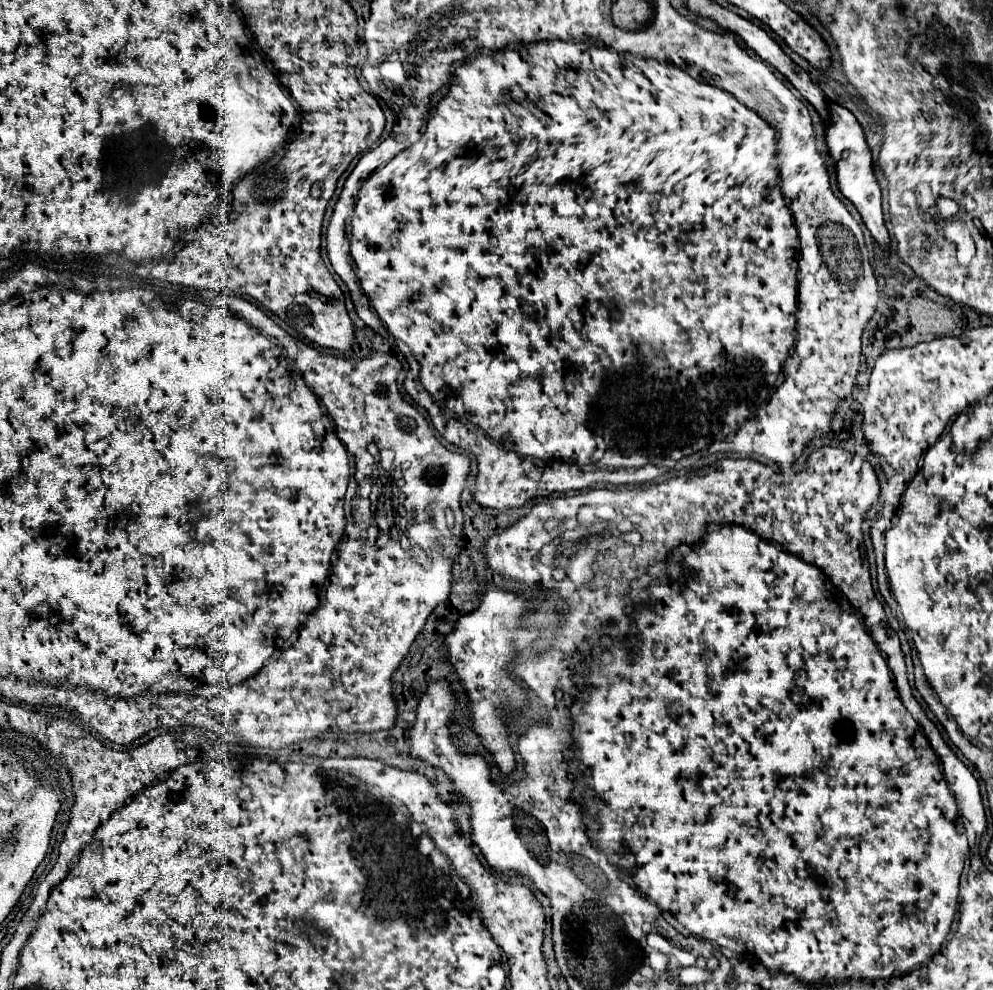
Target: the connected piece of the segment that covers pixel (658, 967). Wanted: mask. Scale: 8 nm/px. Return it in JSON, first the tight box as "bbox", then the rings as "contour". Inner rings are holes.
{"bbox":[648,952,670,972],"contour":[[[653,952],[648,955],[648,963],[656,972],[662,972],[669,969],[670,958],[660,952]]]}

